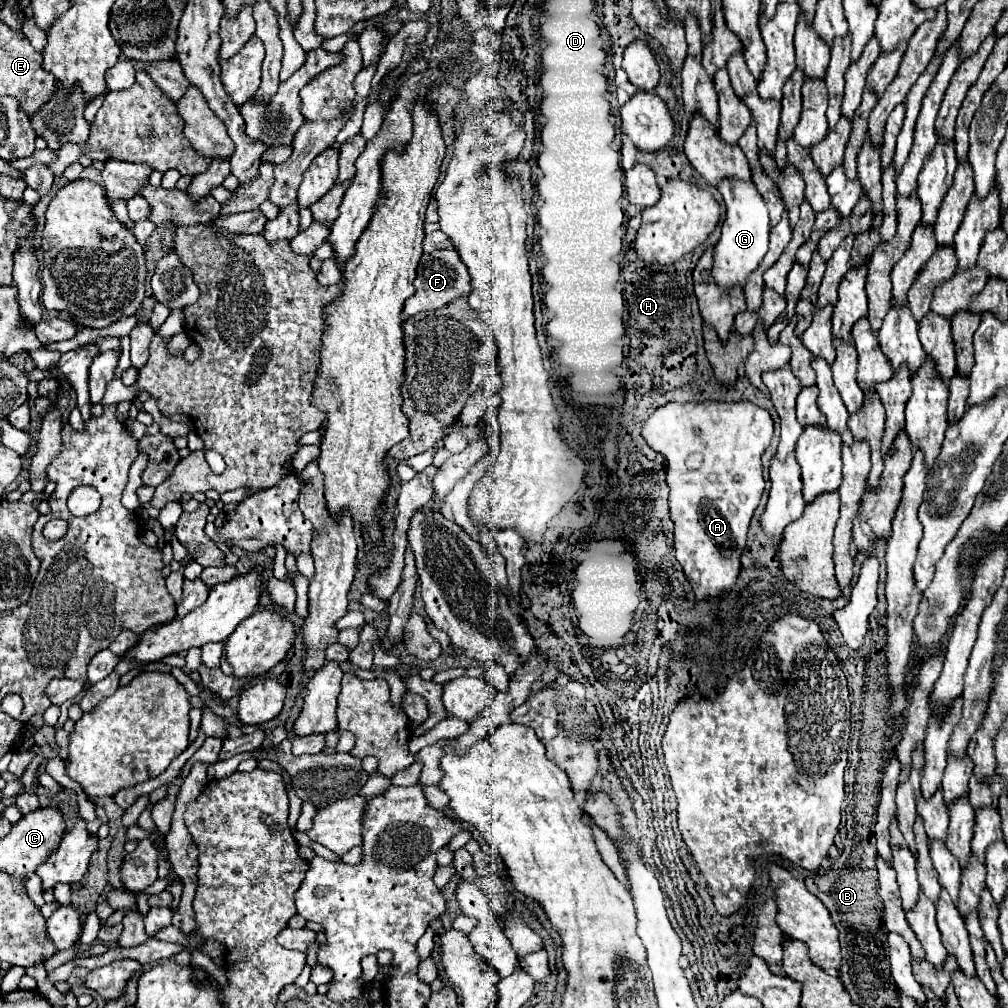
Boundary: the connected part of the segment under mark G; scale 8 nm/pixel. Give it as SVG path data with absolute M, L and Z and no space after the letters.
M724 178L718 182L718 192L726 204L726 220L722 224L722 236L714 250L712 276L722 290L730 290L746 282L746 276L758 268L760 260L768 252L770 218L768 208L754 182L742 182L736 178Z

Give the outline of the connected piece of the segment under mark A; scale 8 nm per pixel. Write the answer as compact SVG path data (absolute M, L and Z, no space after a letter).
M666 402L656 408L642 428L646 444L664 456L666 484L670 488L668 504L674 522L674 550L698 600L722 594L736 584L740 572L740 554L746 546L750 520L764 492L762 454L770 446L774 422L768 410L752 402Z

